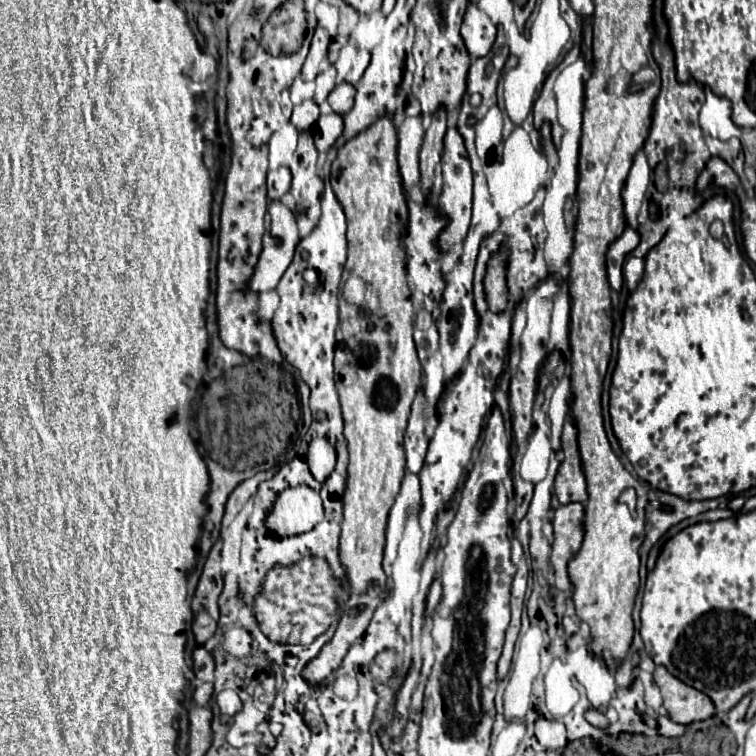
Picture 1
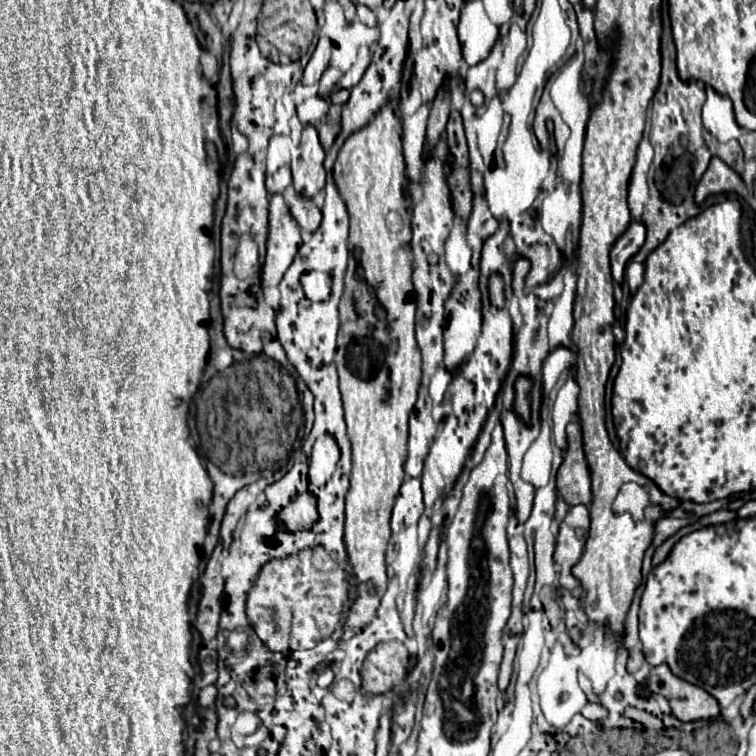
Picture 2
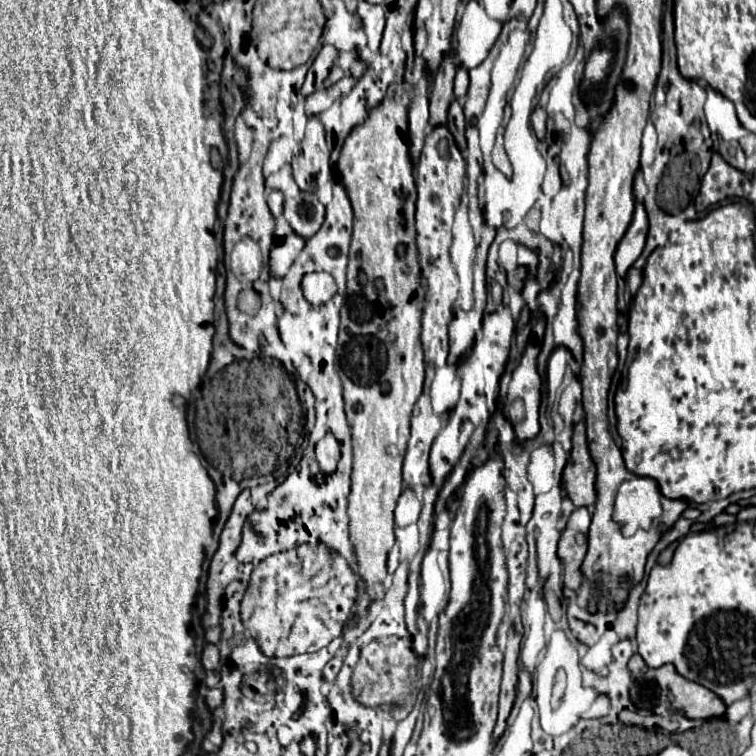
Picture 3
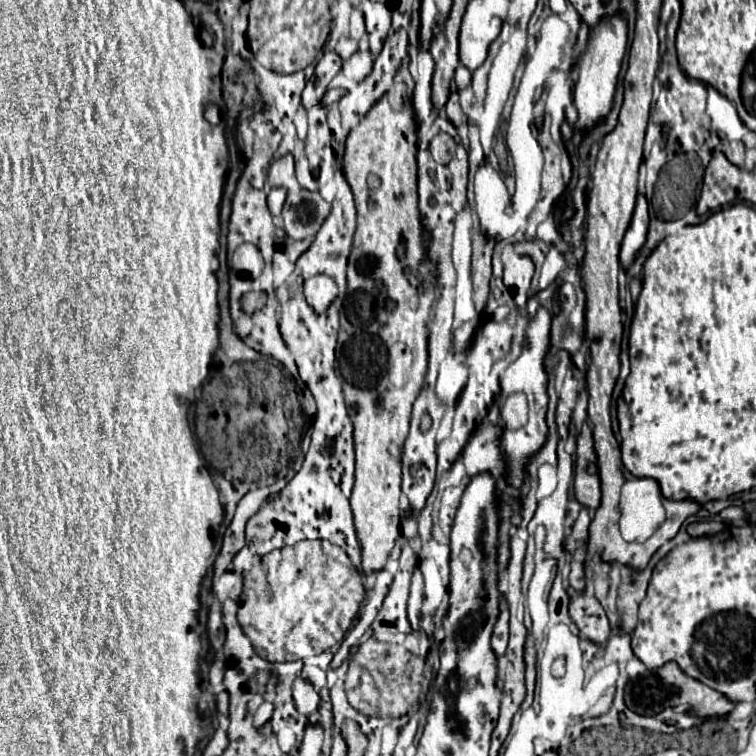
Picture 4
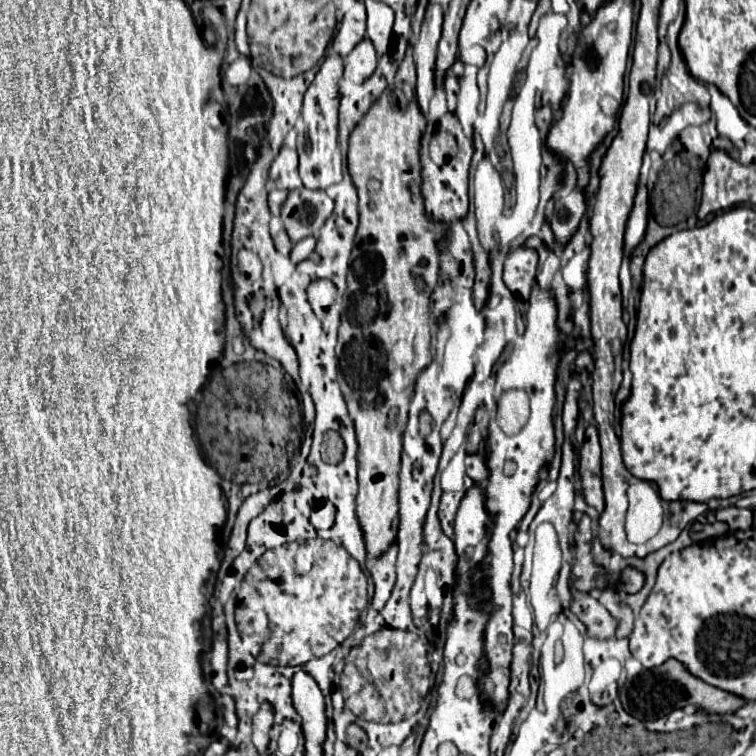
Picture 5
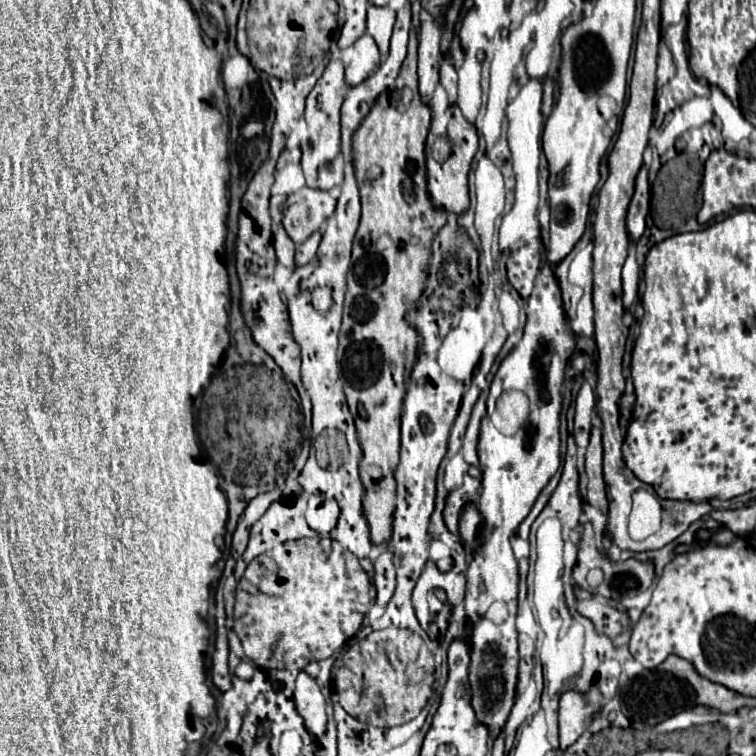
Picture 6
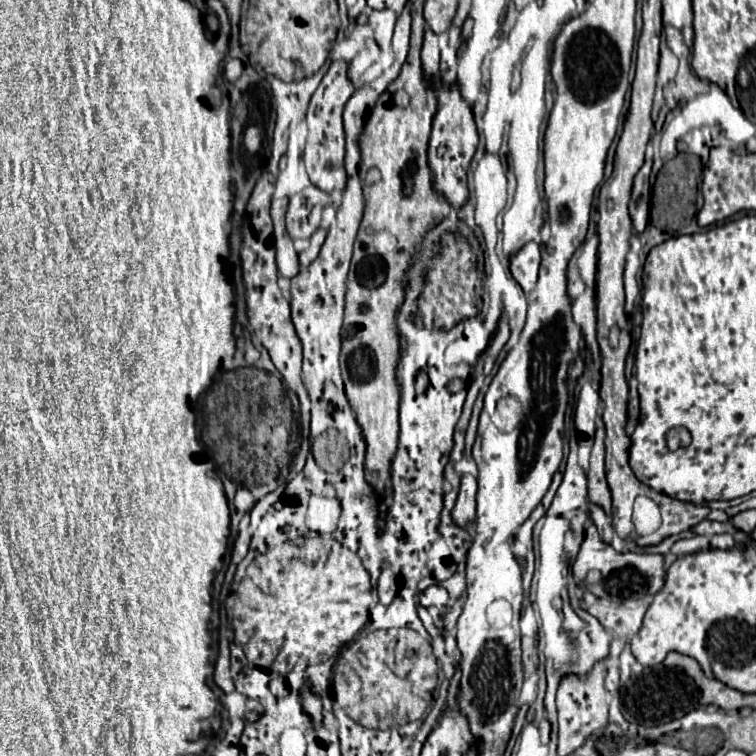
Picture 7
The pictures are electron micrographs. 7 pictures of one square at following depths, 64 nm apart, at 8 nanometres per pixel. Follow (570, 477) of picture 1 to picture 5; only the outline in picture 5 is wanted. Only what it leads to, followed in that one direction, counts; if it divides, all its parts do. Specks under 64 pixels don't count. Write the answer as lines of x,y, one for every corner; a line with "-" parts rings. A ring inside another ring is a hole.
592,422
586,426
584,444
580,448
578,472
580,472
582,496
586,504
602,512
604,492
602,492
602,474
600,474
600,444
598,444
598,430

